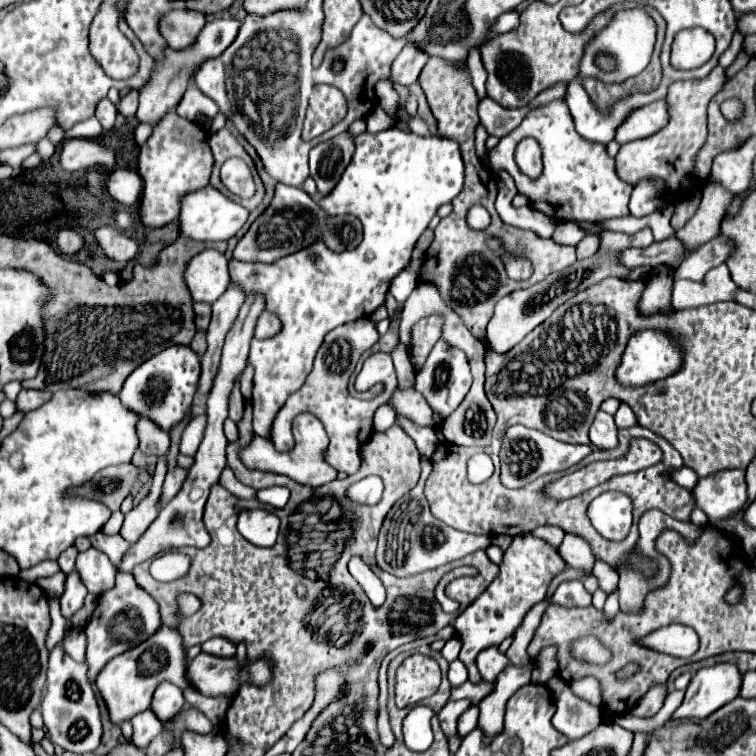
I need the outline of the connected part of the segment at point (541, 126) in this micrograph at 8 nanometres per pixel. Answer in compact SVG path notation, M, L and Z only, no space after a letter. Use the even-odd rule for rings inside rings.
M552 100L544 106L530 110L518 128L500 138L500 142L492 150L488 150L488 164L492 168L506 170L516 180L518 192L530 198L532 208L544 212L558 222L600 222L630 214L628 200L632 194L632 186L624 184L618 178L614 158L608 156L606 144L588 142L574 130L572 116L564 100ZM526 136L532 136L542 148L544 172L538 180L524 178L524 174L516 170L516 162L512 160L516 142Z

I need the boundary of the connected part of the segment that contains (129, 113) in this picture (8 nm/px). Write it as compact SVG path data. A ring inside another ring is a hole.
M130 90L126 96L120 98L118 102L118 112L124 116L124 118L132 118L138 110L138 90Z

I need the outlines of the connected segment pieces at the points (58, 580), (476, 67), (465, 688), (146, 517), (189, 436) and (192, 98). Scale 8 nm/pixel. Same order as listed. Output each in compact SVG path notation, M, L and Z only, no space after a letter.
M59 572L54 574L54 576L48 576L48 578L40 578L40 580L36 580L36 584L46 592L48 598L52 598L52 596L60 598L64 592L65 580L66 574Z
M472 50L470 52L470 58L468 58L468 66L470 66L470 76L472 76L472 86L478 94L478 98L482 100L486 96L486 70L482 66L482 60L480 60L480 52L478 50Z
M468 680L468 682L464 682L462 686L452 688L452 700L462 700L462 698L466 698L466 700L472 702L472 706L478 706L480 700L482 700L484 696L488 696L492 690L494 690L494 682L478 682L478 684L472 684L472 682Z
M158 458L148 496L142 498L140 504L134 506L134 508L126 514L126 518L124 518L124 524L122 524L119 534L126 542L134 544L134 542L146 532L146 528L156 520L156 516L158 516L158 512L160 512L162 482L164 482L167 471L166 459Z
M194 416L184 434L182 434L182 442L180 442L180 454L186 454L186 456L194 456L200 442L202 442L202 436L204 436L204 422L206 418L204 416Z
M190 84L188 90L184 92L178 108L176 108L178 116L186 118L186 120L195 121L198 114L210 114L214 116L218 112L218 106L208 98L204 96L196 84Z

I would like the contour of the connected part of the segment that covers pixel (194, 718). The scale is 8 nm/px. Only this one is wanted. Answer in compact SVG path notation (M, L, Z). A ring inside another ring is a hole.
M188 708L176 718L176 722L170 724L170 728L174 730L176 738L180 738L180 734L184 730L192 730L192 732L198 732L198 734L210 734L214 730L214 724L200 710Z

